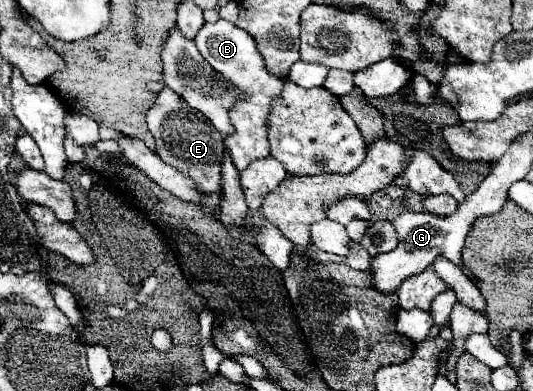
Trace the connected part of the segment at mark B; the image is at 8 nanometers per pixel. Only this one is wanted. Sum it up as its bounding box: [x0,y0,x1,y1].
[194,20,284,172]

